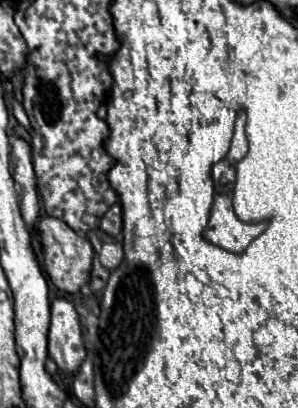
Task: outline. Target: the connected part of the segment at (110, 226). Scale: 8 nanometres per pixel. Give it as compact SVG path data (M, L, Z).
M114 204L100 220L100 228L110 234L110 236L118 236L122 232L122 206Z

